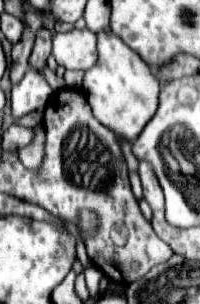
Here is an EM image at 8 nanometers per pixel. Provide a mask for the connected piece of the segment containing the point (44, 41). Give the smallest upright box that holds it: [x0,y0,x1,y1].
[29,28,51,72]

